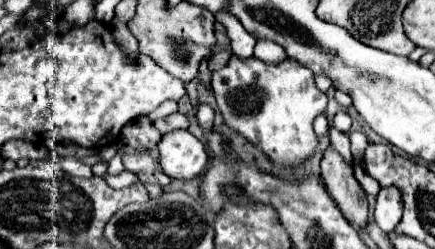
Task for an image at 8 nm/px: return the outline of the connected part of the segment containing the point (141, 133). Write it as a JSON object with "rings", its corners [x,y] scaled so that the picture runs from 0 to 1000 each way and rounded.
{"rings":[[[322,466],[280,522],[280,570],[299,594],[331,602],[331,594],[354,594],[359,570],[372,554],[372,538],[359,522],[349,482],[340,466]]]}

